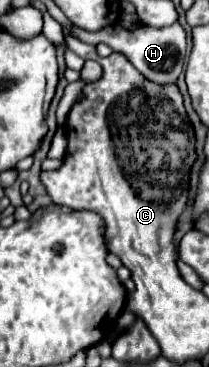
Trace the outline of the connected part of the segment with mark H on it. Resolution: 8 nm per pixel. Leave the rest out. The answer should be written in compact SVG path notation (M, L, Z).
M174 23L170 27L162 27L162 29L150 29L150 27L124 29L120 25L108 25L100 31L94 31L94 33L88 33L88 31L82 31L82 29L74 27L74 35L78 39L82 39L84 43L90 43L90 45L106 43L108 47L112 47L112 51L122 53L124 57L128 57L128 61L148 81L158 83L158 85L176 83L176 79L180 77L182 65L184 65L184 57L186 57L186 31L182 29L180 23Z

